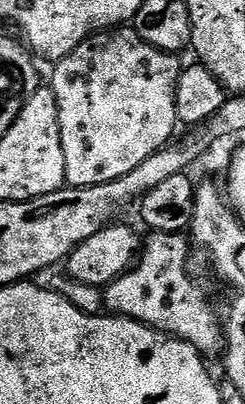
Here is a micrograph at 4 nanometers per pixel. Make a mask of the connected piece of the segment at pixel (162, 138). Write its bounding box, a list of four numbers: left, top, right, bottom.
[52,27,184,189]

